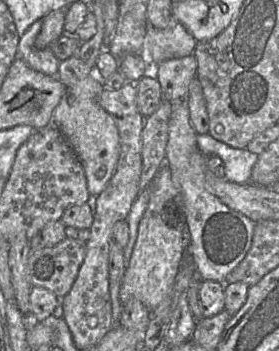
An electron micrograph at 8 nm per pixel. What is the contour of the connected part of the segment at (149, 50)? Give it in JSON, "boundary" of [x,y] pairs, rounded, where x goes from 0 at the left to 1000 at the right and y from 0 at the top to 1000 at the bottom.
{"boundary":[[[634,60],[588,83],[556,80],[530,63],[505,151],[523,160],[530,179],[566,185],[588,171],[692,154],[703,125],[703,111]]]}

